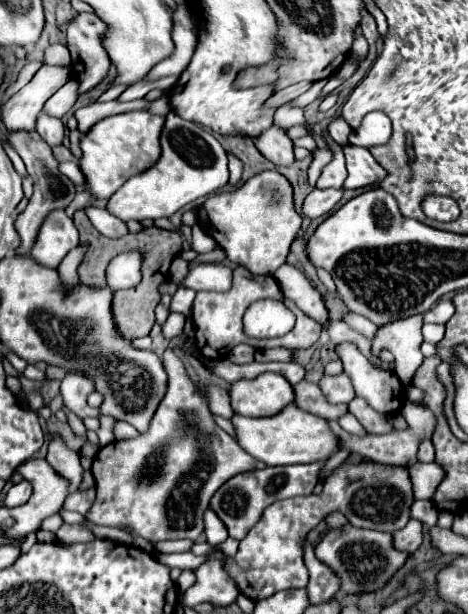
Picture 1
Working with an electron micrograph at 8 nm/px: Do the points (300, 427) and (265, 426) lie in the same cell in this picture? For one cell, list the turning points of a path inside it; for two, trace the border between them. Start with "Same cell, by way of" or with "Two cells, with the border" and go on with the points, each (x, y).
Same cell, by way of (284, 426)

